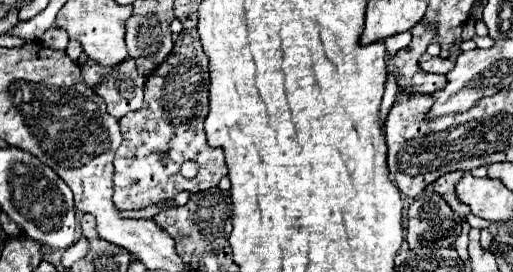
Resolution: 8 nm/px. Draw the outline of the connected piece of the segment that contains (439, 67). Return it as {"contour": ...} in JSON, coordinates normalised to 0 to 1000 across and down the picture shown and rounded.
{"contour":[[[823,199],[819,250],[827,265],[842,265],[842,272],[873,272],[885,250],[885,228],[881,221],[869,221],[869,213],[858,213],[858,206]]]}

